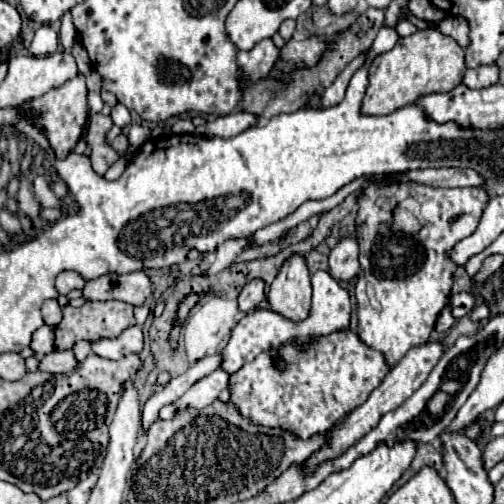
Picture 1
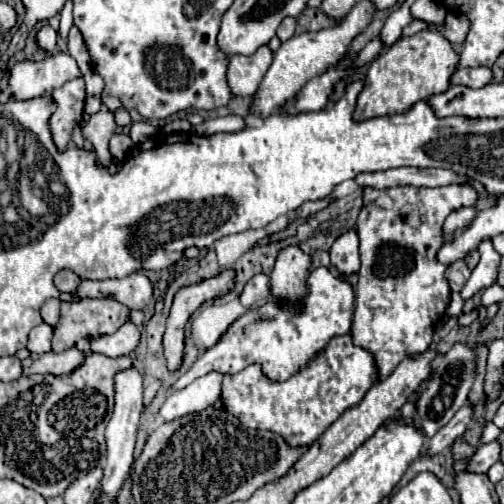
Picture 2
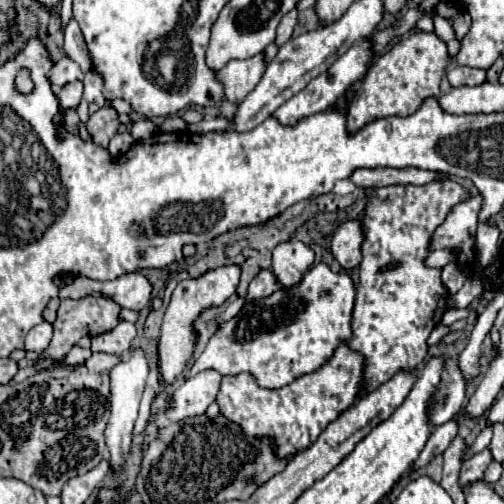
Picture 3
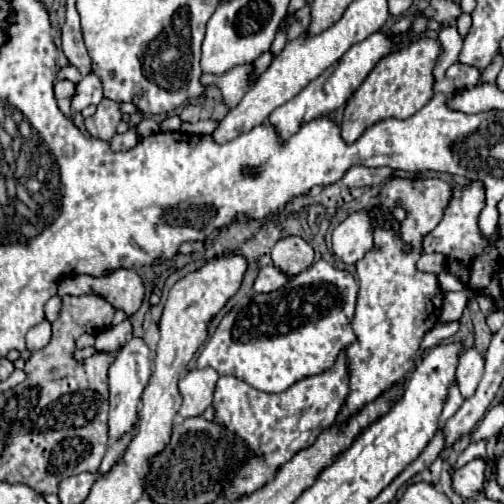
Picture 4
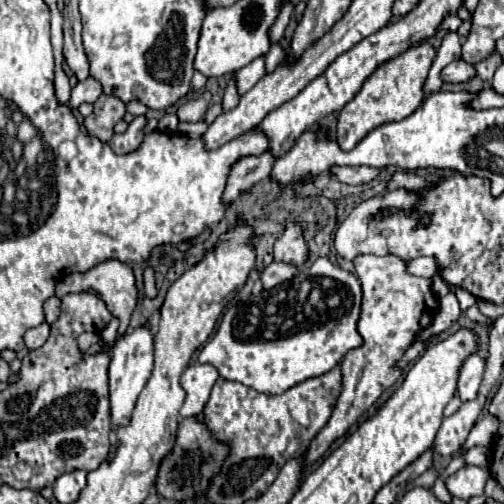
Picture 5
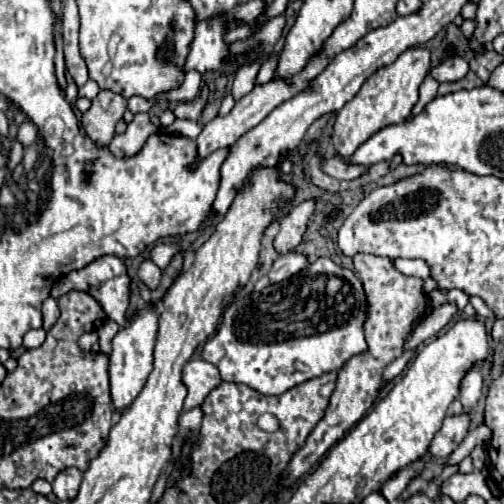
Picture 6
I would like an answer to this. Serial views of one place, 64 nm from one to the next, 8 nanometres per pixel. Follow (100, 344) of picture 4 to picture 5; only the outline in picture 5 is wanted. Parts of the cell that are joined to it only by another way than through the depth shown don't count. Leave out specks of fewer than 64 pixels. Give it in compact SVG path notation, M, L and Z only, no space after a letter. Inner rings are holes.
M106 260L102 264L98 264L96 268L84 272L84 274L70 274L57 281L55 288L55 295L58 298L66 296L66 294L72 294L72 292L94 292L98 294L108 310L120 318L120 330L122 334L118 336L124 336L126 330L128 330L128 320L130 320L130 314L134 312L136 308L136 302L138 302L138 288L136 288L136 278L134 278L134 272L130 266L118 262L118 260Z

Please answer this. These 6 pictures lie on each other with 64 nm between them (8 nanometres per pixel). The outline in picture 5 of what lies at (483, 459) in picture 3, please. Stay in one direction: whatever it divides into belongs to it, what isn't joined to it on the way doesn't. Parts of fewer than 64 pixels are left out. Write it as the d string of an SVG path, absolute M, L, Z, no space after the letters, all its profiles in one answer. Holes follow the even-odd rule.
M466 464L464 468L460 468L452 476L448 476L446 488L452 496L458 496L462 500L470 500L474 496L484 494L484 484L486 484L488 476L490 476L488 470L474 466L474 464Z

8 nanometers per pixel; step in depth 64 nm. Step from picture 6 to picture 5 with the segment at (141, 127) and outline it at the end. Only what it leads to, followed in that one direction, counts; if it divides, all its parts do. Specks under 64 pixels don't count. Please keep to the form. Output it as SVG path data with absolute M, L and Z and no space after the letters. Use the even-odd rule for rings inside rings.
M138 116L132 120L132 124L128 126L128 130L124 134L114 134L114 138L110 140L110 148L116 152L116 154L128 154L132 150L136 150L144 138L144 128L146 124L146 118L144 116Z

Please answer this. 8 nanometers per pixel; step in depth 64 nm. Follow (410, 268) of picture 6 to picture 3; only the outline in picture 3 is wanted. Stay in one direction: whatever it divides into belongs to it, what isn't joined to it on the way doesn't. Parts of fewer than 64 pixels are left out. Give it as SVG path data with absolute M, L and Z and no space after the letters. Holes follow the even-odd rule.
M434 250L428 258L426 258L426 264L428 266L434 266L434 268L444 268L448 262L454 262L456 256L452 256L452 250Z

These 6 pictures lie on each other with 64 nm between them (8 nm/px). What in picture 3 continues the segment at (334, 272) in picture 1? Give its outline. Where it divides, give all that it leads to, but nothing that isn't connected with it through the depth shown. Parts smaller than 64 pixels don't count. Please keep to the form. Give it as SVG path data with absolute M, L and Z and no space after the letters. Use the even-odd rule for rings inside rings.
M348 220L336 230L336 234L332 238L330 252L344 270L352 270L362 260L360 246L362 246L360 220Z

